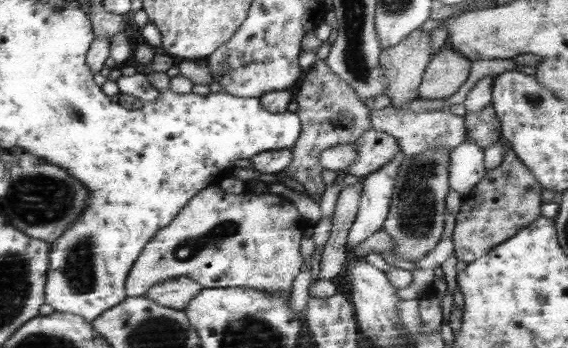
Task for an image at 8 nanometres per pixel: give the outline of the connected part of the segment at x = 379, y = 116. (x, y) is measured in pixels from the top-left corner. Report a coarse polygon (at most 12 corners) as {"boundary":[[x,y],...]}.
{"boundary":[[447,109],[369,110],[371,129],[397,139],[404,158],[452,150],[463,116]]}

